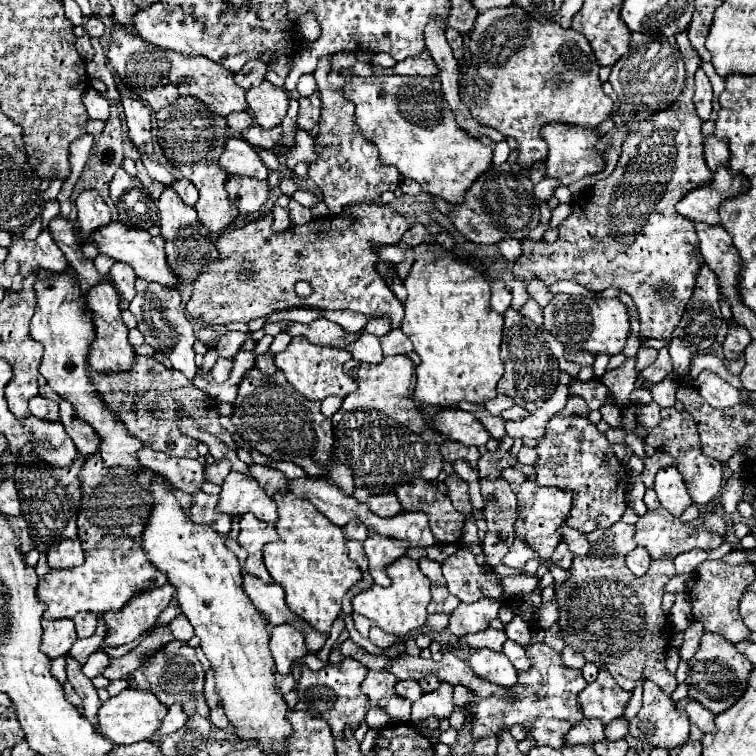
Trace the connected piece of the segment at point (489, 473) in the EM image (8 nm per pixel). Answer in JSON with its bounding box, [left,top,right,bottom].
[477,435,518,480]

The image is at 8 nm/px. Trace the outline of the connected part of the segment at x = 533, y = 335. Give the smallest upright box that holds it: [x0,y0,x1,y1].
[497,308,559,412]

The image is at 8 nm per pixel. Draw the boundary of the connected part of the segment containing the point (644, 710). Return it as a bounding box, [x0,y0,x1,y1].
[629,682,689,748]

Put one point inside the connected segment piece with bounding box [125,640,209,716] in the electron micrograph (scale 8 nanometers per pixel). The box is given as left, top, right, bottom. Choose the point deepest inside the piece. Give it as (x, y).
(173, 674)

